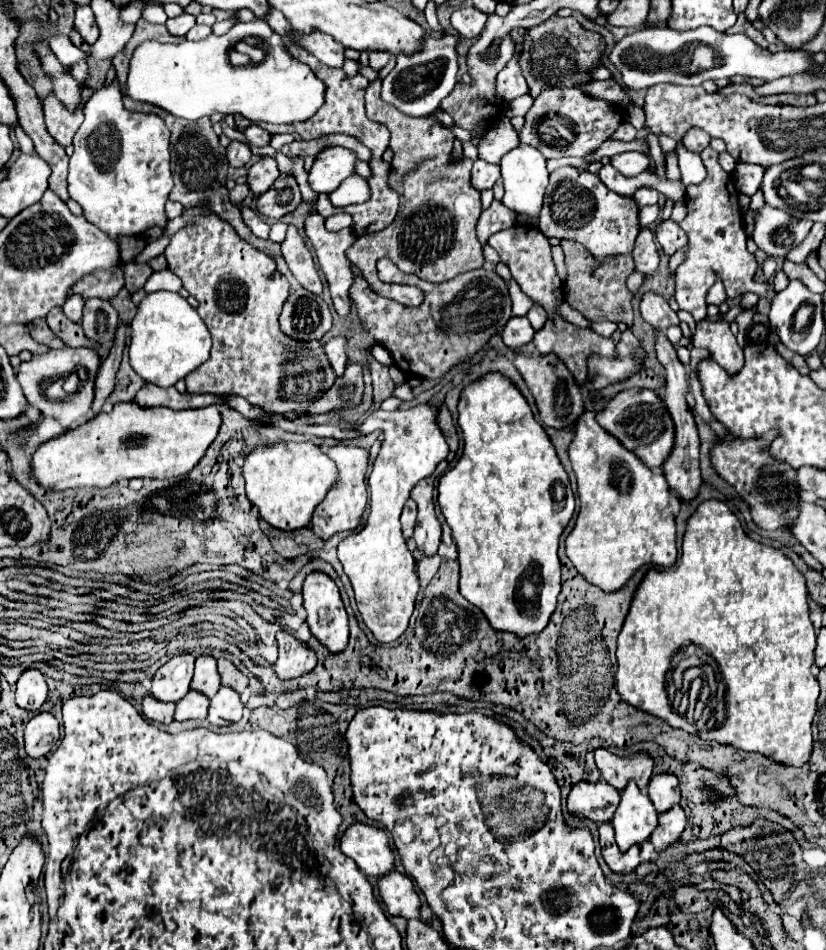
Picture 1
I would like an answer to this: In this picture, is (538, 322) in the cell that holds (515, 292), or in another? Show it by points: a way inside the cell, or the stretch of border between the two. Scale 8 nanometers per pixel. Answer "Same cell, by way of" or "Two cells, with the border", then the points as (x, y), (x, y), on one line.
Two cells, with the border (526, 315), (528, 313), (528, 310), (530, 310), (530, 308), (532, 308), (532, 306), (535, 306), (536, 304)

